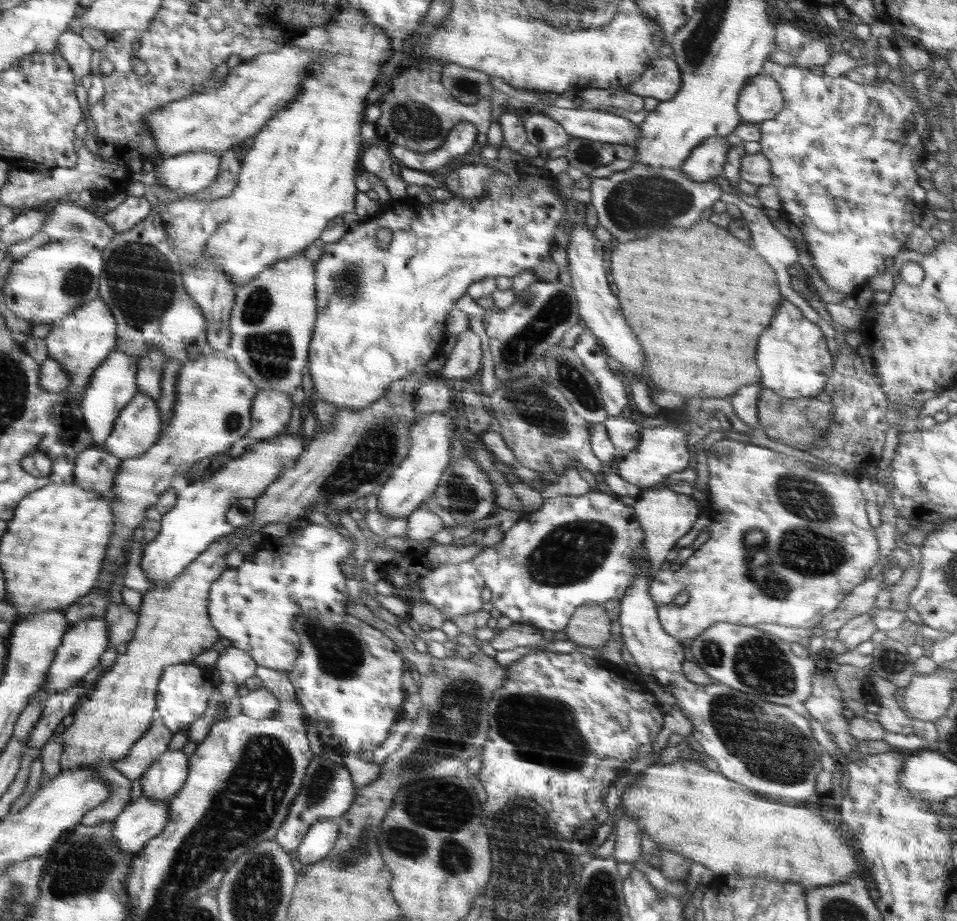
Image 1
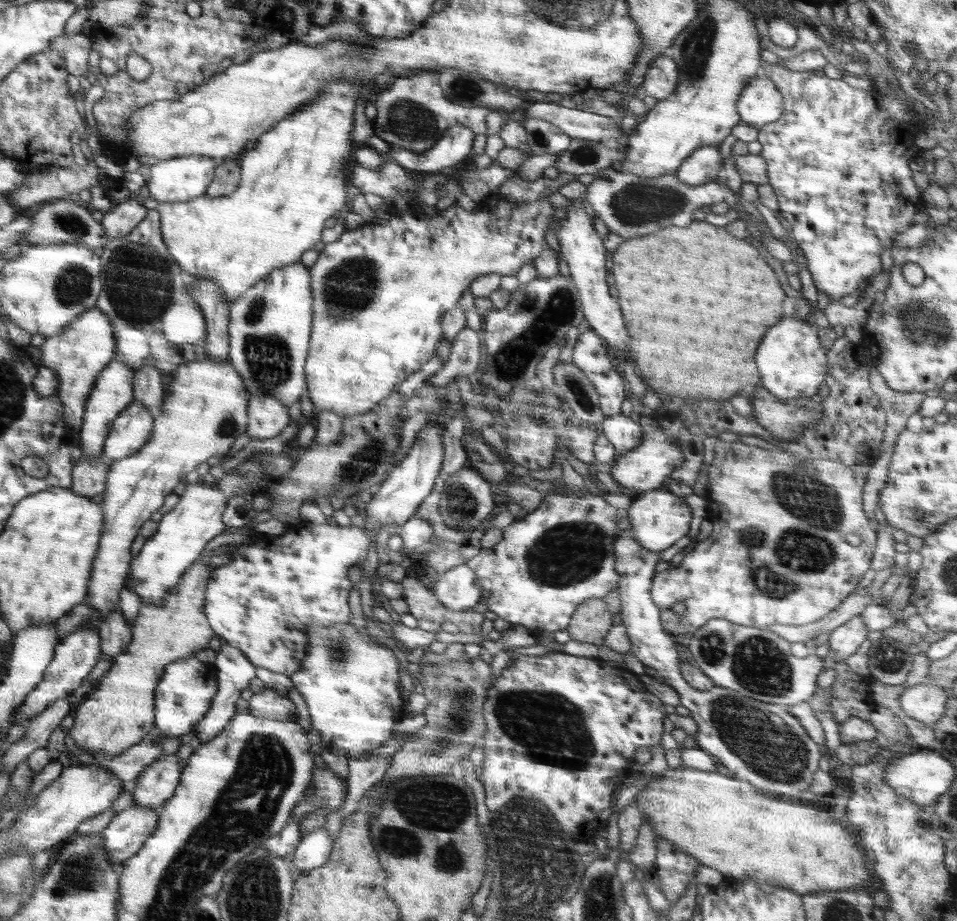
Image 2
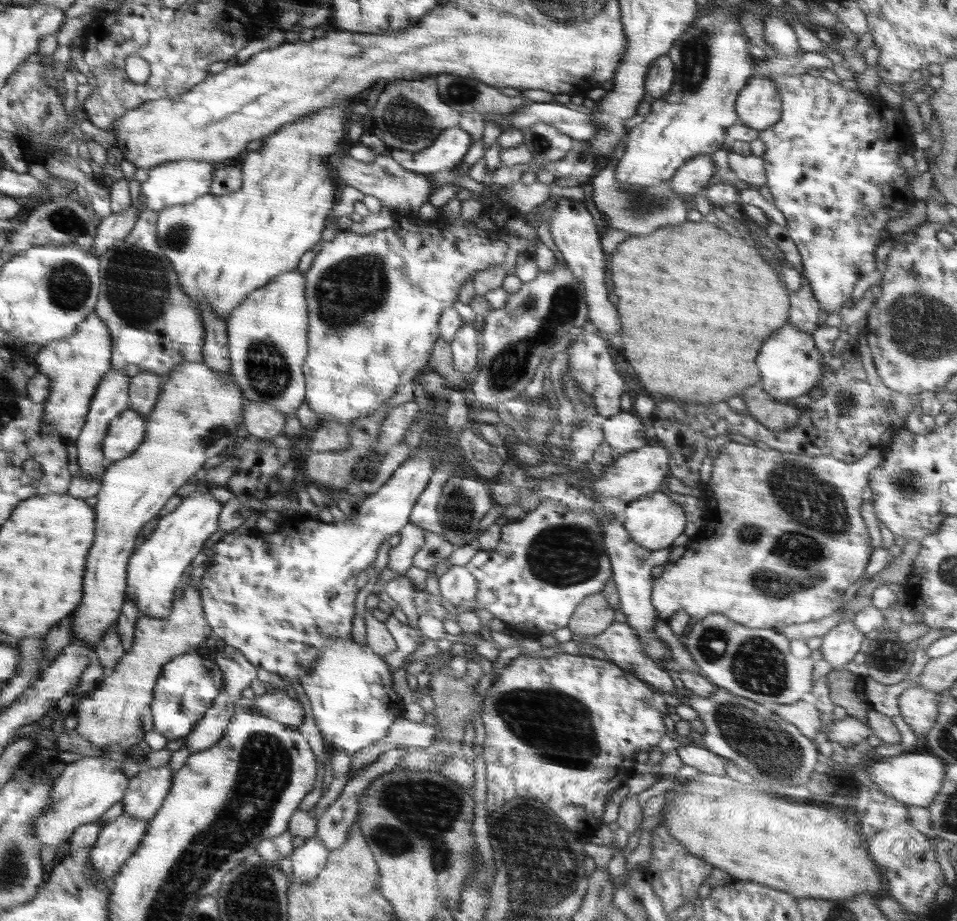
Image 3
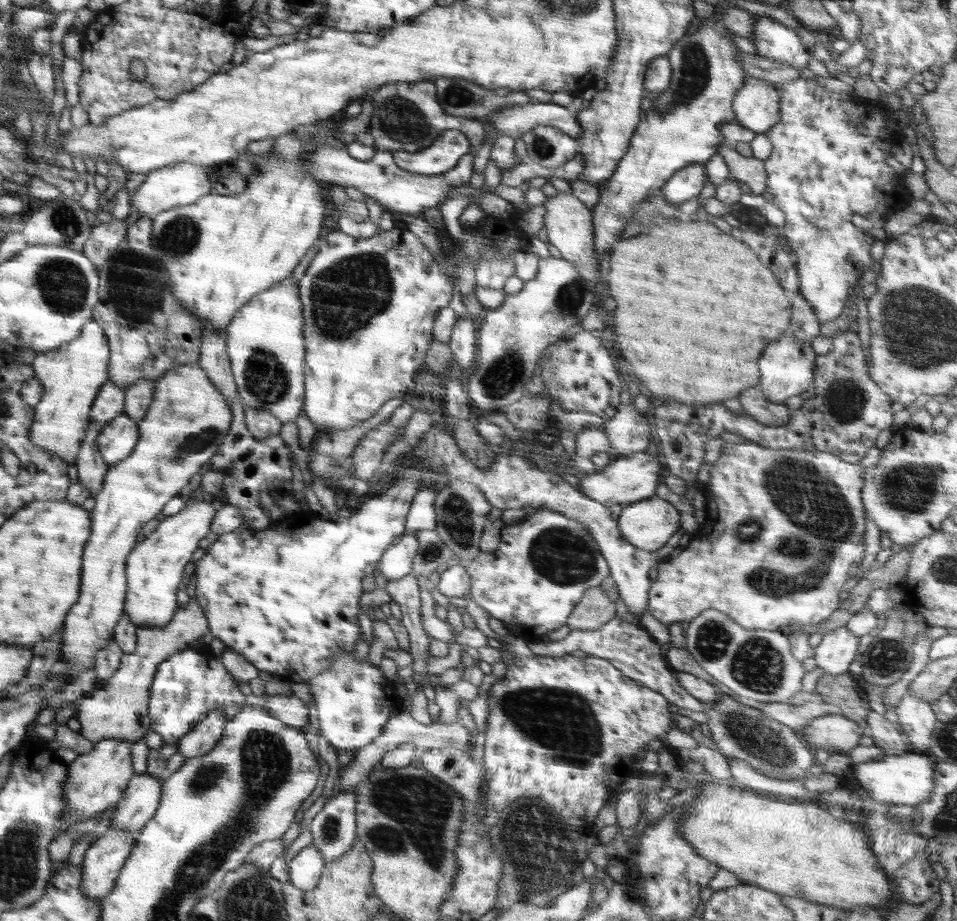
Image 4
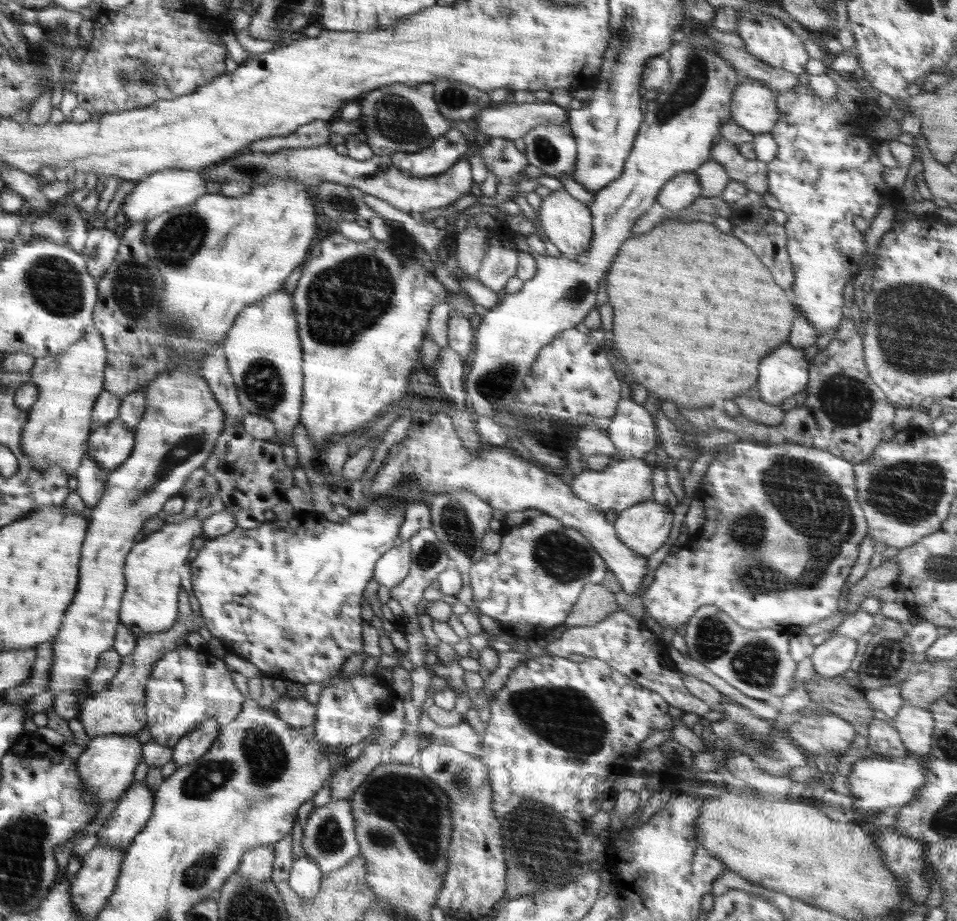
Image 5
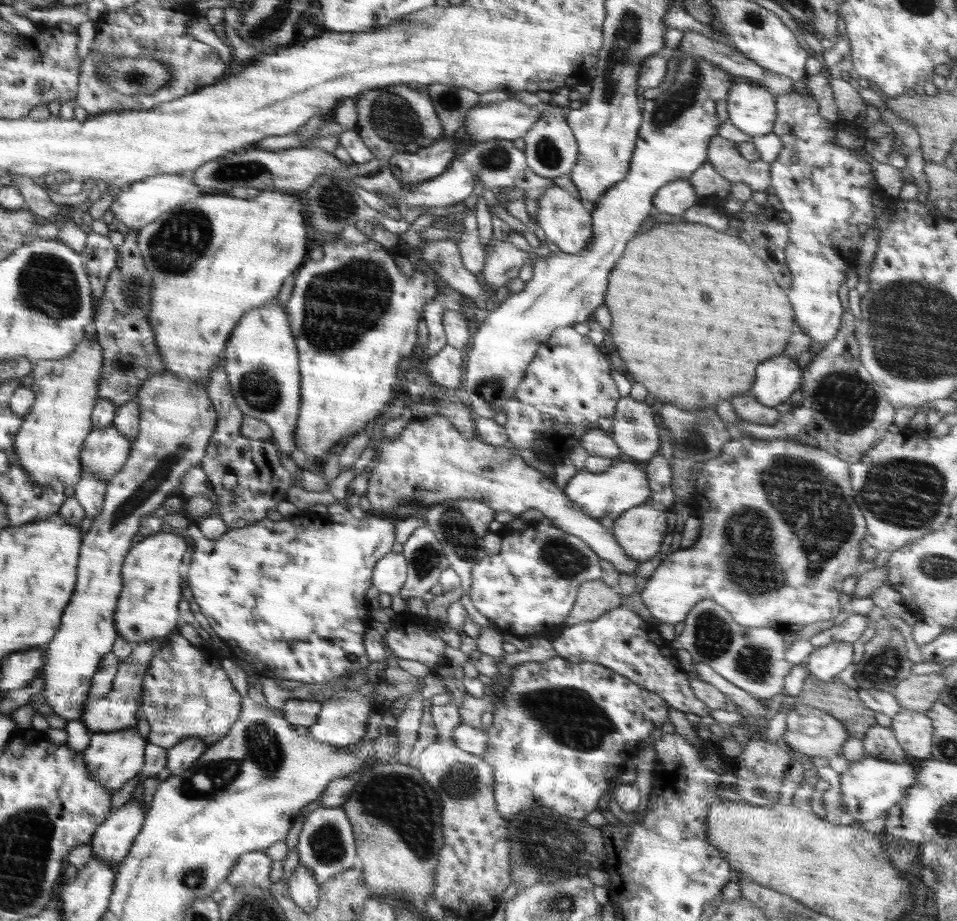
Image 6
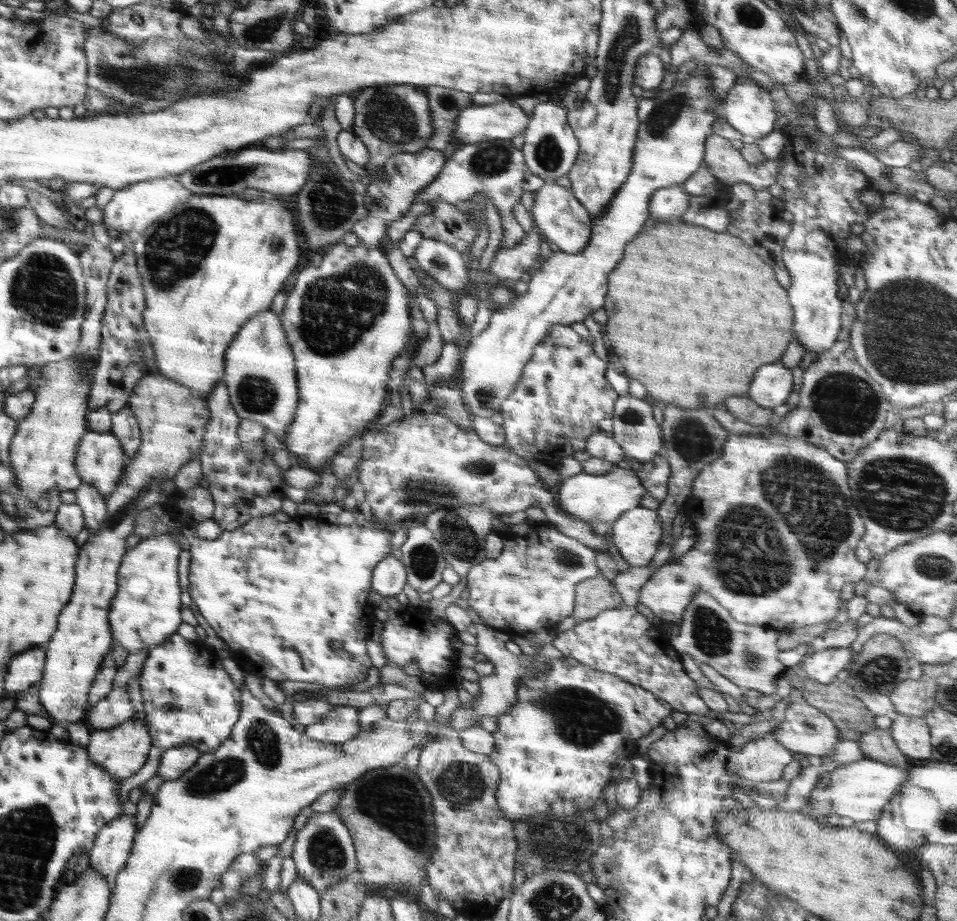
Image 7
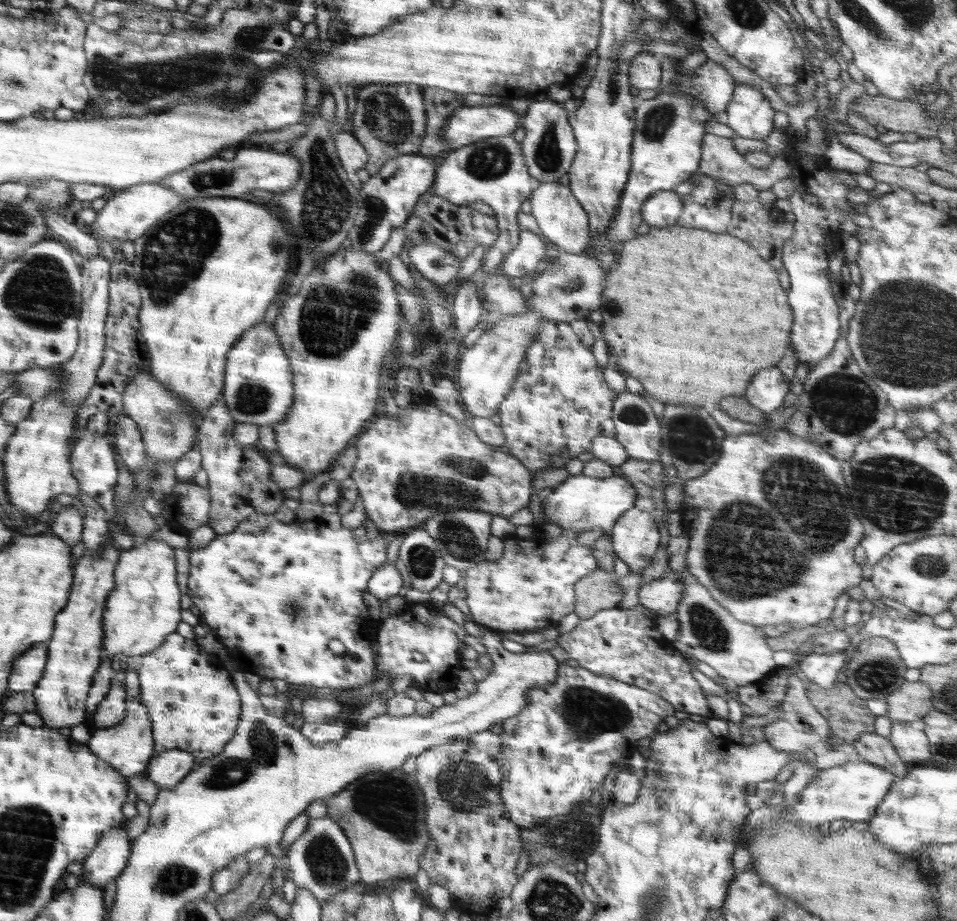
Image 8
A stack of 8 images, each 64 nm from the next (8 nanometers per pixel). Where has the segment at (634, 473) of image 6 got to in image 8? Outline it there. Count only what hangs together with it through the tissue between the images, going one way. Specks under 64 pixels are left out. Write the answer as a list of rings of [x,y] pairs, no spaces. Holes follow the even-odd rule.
[[[618,471],[605,479],[586,476],[584,473],[571,475],[540,497],[545,514],[544,520],[557,523],[566,536],[580,534],[591,530],[594,526],[600,526],[610,534],[616,520],[626,510],[634,507],[634,498],[636,498],[636,491],[632,481]]]

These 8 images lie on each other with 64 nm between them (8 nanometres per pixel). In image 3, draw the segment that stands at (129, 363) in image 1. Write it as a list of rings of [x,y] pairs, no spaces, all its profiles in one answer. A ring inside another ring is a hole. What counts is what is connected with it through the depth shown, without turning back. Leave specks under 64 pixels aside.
[[[110,368],[109,374],[106,374],[104,379],[101,380],[101,385],[93,396],[93,402],[89,408],[88,422],[82,427],[81,436],[75,444],[80,471],[88,477],[103,477],[108,468],[108,463],[104,458],[105,436],[109,434],[110,423],[129,408],[131,383],[131,378],[124,371],[114,371]]]

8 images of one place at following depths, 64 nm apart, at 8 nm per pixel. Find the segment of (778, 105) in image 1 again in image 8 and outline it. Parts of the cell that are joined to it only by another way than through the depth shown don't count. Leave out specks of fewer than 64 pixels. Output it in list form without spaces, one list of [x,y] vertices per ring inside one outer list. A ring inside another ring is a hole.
[[[737,83],[730,101],[727,103],[727,106],[717,114],[716,120],[732,128],[739,137],[762,141],[775,130],[773,122],[775,113],[776,110],[772,108],[768,98],[764,96],[762,91],[756,90],[755,87],[747,83]]]

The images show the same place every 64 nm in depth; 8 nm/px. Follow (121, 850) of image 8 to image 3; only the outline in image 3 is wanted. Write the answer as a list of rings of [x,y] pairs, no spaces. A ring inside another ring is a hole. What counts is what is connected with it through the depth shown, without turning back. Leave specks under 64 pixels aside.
[[[167,763],[158,768],[143,768],[136,776],[129,778],[129,788],[122,800],[124,815],[144,820],[156,816],[170,792],[174,774]]]

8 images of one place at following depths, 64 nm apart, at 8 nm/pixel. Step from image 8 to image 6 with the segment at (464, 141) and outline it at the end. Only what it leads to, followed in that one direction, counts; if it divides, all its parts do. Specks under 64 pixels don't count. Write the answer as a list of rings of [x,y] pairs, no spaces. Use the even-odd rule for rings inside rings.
[[[511,97],[504,102],[482,104],[475,107],[465,119],[466,132],[476,143],[493,139],[515,141],[547,112],[547,106],[528,106]]]

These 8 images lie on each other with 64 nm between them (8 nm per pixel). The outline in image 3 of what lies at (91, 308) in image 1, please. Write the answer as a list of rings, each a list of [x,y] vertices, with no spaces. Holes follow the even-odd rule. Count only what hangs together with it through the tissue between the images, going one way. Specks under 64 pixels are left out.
[[[90,314],[70,338],[42,345],[35,357],[37,373],[44,373],[51,381],[50,394],[45,406],[44,431],[58,431],[66,446],[76,444],[82,427],[88,422],[89,408],[101,380],[112,368],[113,337],[109,325],[96,315]]]

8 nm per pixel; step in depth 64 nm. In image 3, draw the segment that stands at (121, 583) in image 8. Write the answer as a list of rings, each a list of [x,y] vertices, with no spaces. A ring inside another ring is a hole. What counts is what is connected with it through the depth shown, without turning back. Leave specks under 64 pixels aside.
[[[191,486],[188,496],[181,499],[174,511],[161,517],[154,532],[145,537],[130,559],[130,599],[139,609],[138,617],[170,616],[174,590],[180,586],[184,571],[191,568],[194,557],[204,550],[206,540],[218,530],[222,505],[210,491],[202,493]]]

